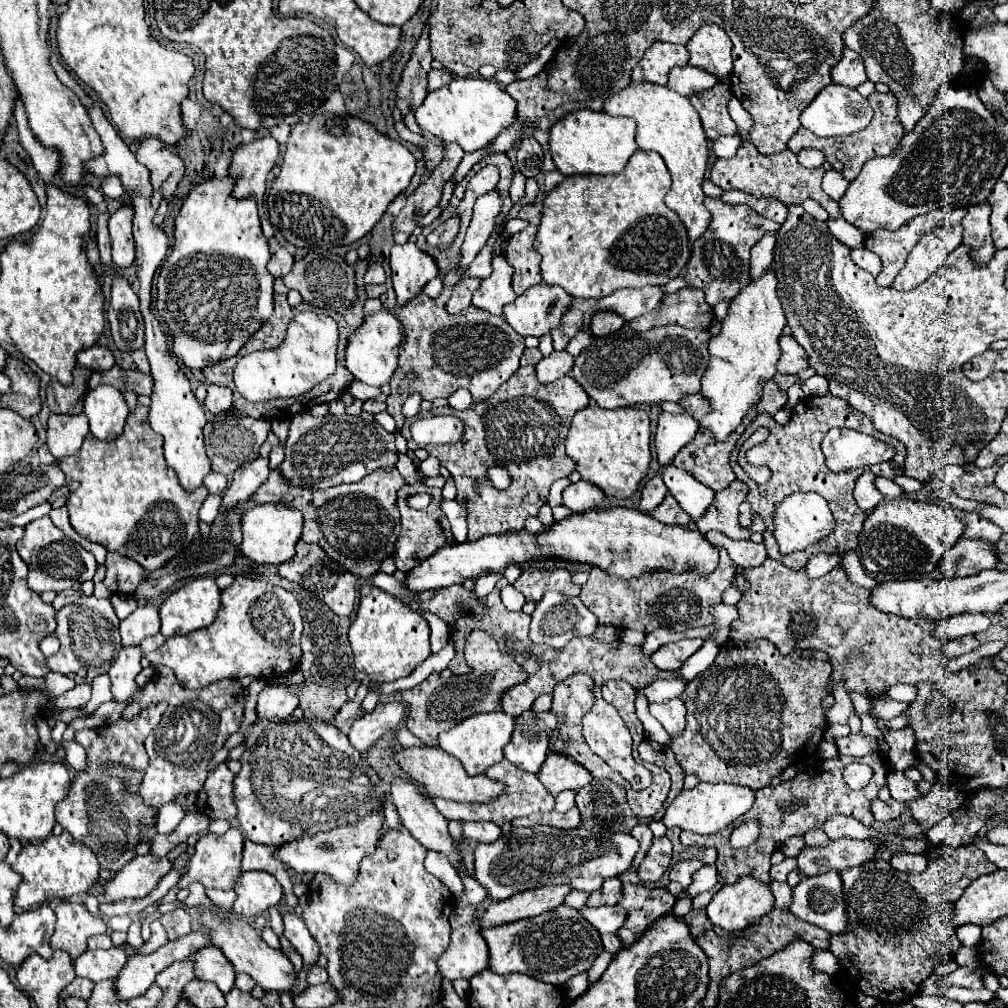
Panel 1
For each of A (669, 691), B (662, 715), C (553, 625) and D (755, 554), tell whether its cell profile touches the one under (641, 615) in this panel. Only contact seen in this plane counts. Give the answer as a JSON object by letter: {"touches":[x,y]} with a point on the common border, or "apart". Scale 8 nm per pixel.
{"A":"apart","B":"apart","C":{"touches":[588,609]},"D":{"touches":[729,556]}}

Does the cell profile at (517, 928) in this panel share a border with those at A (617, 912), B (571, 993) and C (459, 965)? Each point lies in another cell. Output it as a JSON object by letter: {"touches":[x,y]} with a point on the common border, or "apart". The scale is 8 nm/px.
{"A":{"touches":[589,922]},"B":{"touches":[574,976]},"C":{"touches":[487,946]}}

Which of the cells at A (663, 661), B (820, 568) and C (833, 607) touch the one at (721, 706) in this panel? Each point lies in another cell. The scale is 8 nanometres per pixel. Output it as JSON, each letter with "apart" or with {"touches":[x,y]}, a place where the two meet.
{"A":"apart","B":"apart","C":{"touches":[763,640]}}

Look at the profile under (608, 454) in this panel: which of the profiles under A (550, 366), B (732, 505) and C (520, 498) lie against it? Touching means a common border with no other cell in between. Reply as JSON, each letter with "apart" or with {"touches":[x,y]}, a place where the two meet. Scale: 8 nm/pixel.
{"A":"apart","B":"apart","C":{"touches":[567,435]}}

